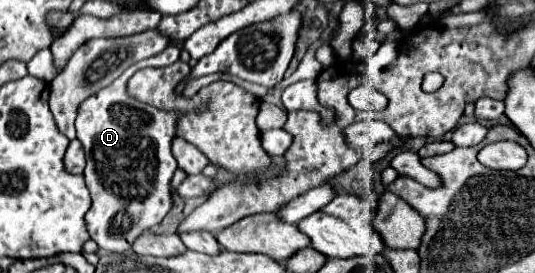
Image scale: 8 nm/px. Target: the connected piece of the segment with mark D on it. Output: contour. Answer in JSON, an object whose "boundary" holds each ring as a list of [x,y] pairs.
{"boundary":[[[170,45],[164,49],[160,55],[154,55],[150,59],[144,59],[132,67],[128,67],[112,85],[100,89],[96,95],[88,97],[78,111],[76,119],[76,139],[82,143],[86,151],[86,169],[84,169],[84,179],[86,187],[92,195],[92,207],[86,213],[86,225],[90,237],[100,245],[100,249],[112,251],[112,253],[124,253],[132,247],[132,243],[146,233],[150,227],[158,225],[166,213],[172,209],[172,175],[176,171],[176,159],[172,155],[172,139],[176,137],[176,123],[184,115],[180,111],[160,111],[152,105],[140,103],[134,97],[128,95],[126,83],[128,79],[144,67],[166,67],[178,61],[180,49]]]}

